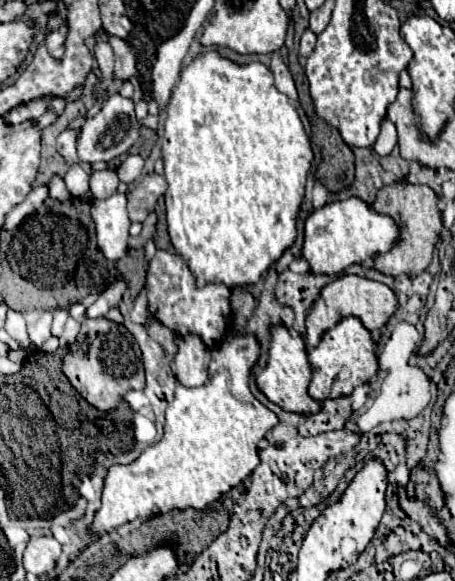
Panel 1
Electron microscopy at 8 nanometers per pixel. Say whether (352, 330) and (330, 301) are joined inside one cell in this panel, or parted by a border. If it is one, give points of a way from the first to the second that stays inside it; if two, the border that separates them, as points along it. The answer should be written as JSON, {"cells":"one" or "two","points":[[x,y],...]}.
{"cells":"two","points":[[308,350],[313,350],[317,347],[322,334],[335,327],[345,317],[358,317],[363,327],[366,327],[370,332]]}

